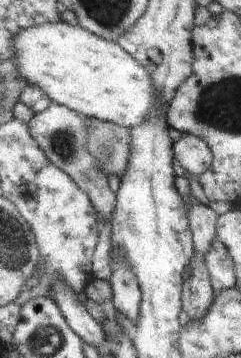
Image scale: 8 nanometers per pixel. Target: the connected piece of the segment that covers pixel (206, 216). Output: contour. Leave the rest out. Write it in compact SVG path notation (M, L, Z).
M194 199L190 204L191 230L195 239L198 254L206 255L219 238L218 212L212 207Z

